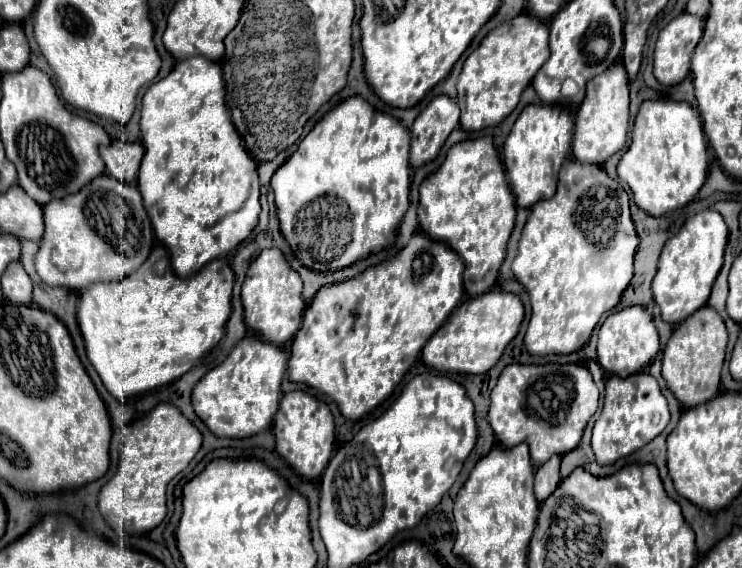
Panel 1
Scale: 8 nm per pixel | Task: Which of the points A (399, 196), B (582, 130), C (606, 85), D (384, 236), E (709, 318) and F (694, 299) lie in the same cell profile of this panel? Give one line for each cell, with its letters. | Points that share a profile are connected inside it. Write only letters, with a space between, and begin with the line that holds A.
A D
B C
E
F

